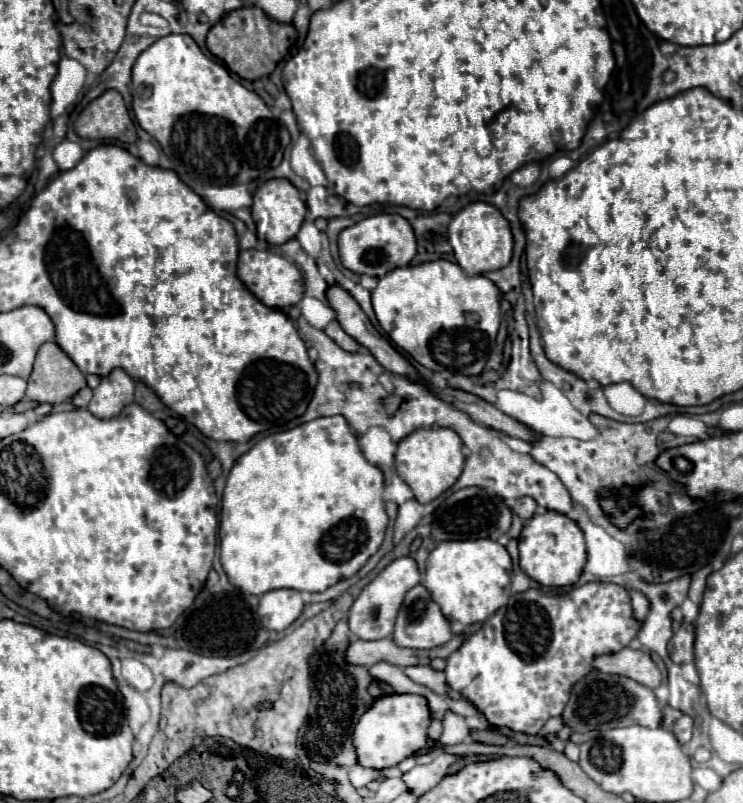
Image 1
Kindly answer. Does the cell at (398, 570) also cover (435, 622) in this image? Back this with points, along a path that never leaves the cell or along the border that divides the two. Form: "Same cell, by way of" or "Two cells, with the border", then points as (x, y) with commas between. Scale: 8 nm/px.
Two cells, with the border (392, 637), (396, 618), (406, 594), (414, 586), (421, 584)

